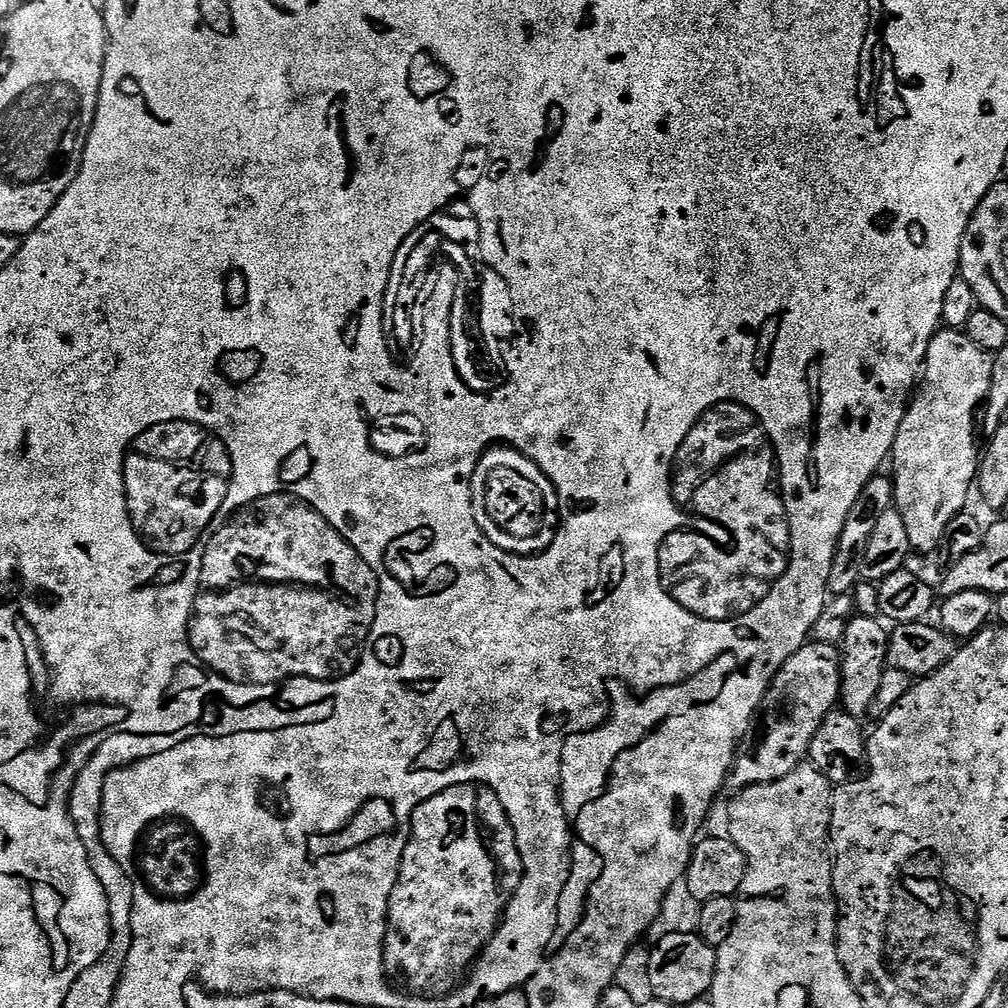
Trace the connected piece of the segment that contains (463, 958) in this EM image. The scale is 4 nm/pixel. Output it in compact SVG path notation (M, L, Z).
M456 780L456 784L436 788L432 796L416 800L416 804L408 808L408 836L404 836L404 848L400 848L400 860L396 860L396 880L392 880L392 888L388 888L388 904L384 904L384 936L380 936L380 976L384 976L384 988L388 988L388 992L396 990L396 996L404 996L404 1000L420 1000L420 1004L444 1004L444 1000L460 996L460 992L476 980L476 972L480 972L488 948L496 944L496 936L504 932L508 912L512 912L512 904L516 904L524 880L528 880L528 860L524 860L524 848L520 848L520 828L516 828L516 820L512 820L504 796L500 796L488 780Z

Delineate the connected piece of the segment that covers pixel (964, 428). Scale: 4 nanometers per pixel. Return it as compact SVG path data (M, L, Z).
M940 330L937 331L936 337L930 342L930 346L926 350L926 358L924 359L924 367L922 369L922 379L919 381L918 387L915 389L914 395L911 397L908 408L904 411L902 422L898 426L898 434L894 438L894 446L890 457L890 475L892 484L895 485L894 494L896 495L894 507L897 512L902 514L902 522L906 525L906 534L910 537L910 546L913 553L933 552L935 553L940 547L940 543L944 541L946 534L946 526L950 526L950 522L954 517L960 515L969 507L968 495L973 495L974 485L976 484L976 474L980 466L980 456L978 455L978 444L976 448L976 428L978 432L978 413L981 411L982 405L987 401L988 391L990 390L990 378L992 377L992 356L984 352L968 337L967 331L964 330Z

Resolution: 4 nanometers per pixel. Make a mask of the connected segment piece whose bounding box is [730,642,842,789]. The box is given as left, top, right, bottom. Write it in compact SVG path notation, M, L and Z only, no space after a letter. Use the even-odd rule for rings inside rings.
M809 642L804 647L797 650L791 658L788 659L782 666L782 670L772 680L772 685L768 687L768 692L764 696L764 703L760 705L758 719L755 721L754 727L749 731L748 735L744 737L736 754L736 761L732 763L732 771L730 773L731 783L736 783L737 789L749 788L755 784L769 784L778 778L786 778L786 774L790 774L795 768L799 768L801 764L805 763L808 751L810 750L810 742L814 742L814 734L818 734L818 726L822 726L822 722L826 718L826 714L830 714L837 707L840 698L840 661L842 659L841 653L833 646L826 644L818 644Z

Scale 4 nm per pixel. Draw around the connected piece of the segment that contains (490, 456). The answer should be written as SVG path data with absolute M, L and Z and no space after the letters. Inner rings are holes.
M493 446L481 456L472 479L472 505L482 534L486 534L494 546L513 552L515 556L534 556L545 552L554 542L556 529L560 527L560 499L556 488L536 463L511 446Z

